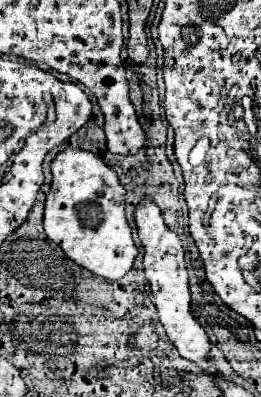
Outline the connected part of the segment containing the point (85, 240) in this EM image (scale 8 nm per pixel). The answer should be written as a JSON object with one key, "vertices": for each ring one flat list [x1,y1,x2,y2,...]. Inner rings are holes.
{"vertices":[[63,149,51,161,53,183,45,201,45,233,63,253,79,267,91,273,117,281,137,257,137,247,131,239,131,227,125,219,125,189,117,173,99,157,83,149]]}

